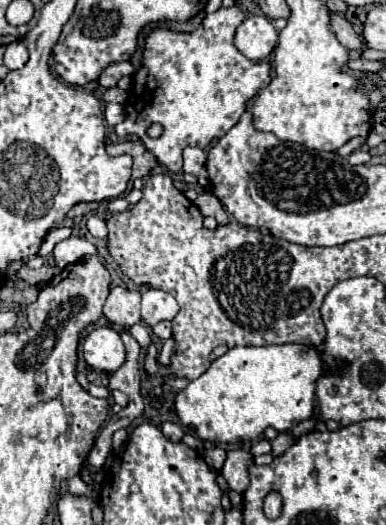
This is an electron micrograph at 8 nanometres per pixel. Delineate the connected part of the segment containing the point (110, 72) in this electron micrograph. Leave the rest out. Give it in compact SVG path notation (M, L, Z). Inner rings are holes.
M122 61L122 63L112 63L110 67L106 67L104 71L102 71L102 75L100 75L100 79L98 79L98 83L102 85L102 87L116 87L116 83L122 79L122 77L126 77L126 75L132 75L136 69L134 69L134 65L132 63L128 63L128 61Z

